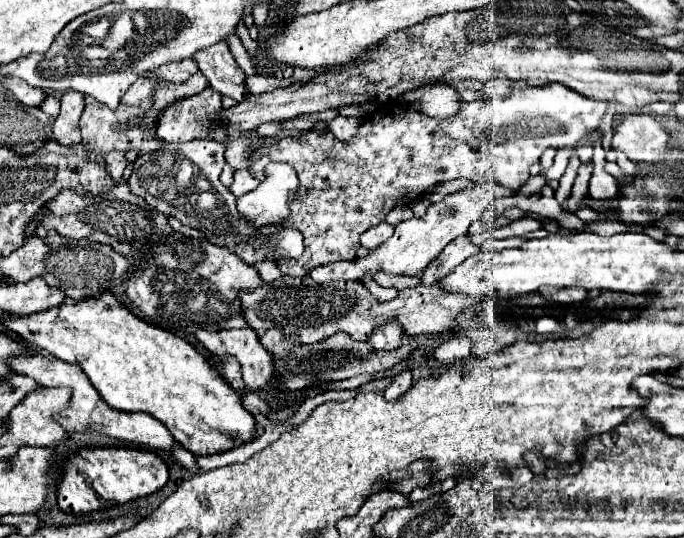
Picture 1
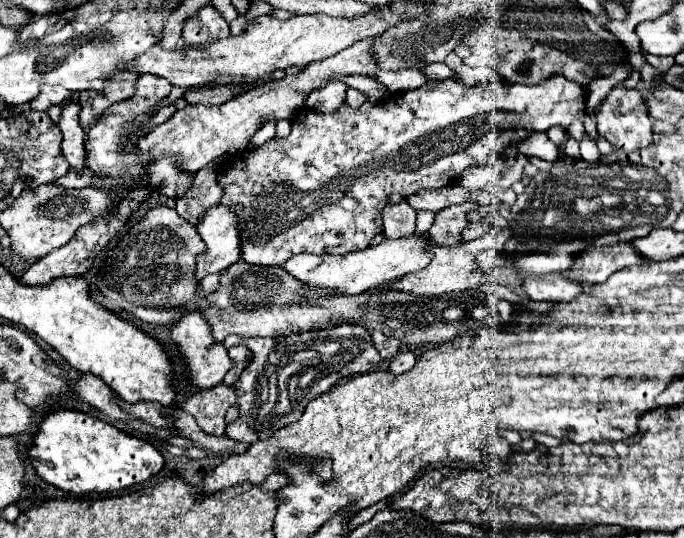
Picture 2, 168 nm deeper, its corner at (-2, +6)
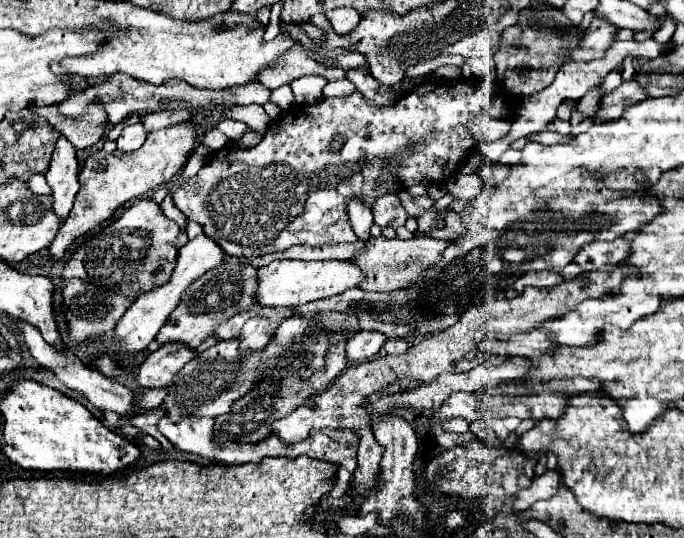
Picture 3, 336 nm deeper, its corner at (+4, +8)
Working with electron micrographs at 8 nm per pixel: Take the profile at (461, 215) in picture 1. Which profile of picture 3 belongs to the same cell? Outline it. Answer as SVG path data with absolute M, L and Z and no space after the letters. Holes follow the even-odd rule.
M277 260L269 266L263 266L257 270L257 290L255 290L255 302L259 306L287 306L295 308L321 300L331 298L335 294L341 294L349 288L355 288L359 282L363 282L363 274L353 262L345 260L325 260L325 262L303 262L303 260ZM285 302L285 304L277 304Z

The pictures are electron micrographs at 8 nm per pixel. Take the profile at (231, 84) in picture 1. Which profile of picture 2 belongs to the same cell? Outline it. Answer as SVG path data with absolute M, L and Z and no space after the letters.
M203 6L197 14L195 14L195 20L191 20L191 24L187 24L183 28L183 40L185 44L189 46L207 46L207 44L213 44L221 38L229 38L231 36L231 30L229 30L229 24L223 20L223 16L211 6Z

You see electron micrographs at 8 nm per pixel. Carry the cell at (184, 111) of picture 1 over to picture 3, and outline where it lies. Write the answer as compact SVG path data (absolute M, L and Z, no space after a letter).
M141 124L127 126L127 128L123 130L123 134L119 136L119 140L117 140L117 148L119 148L119 150L123 150L123 152L139 150L139 148L143 146L145 138L147 138L147 134L145 134L145 130L143 130L143 126L141 126Z

